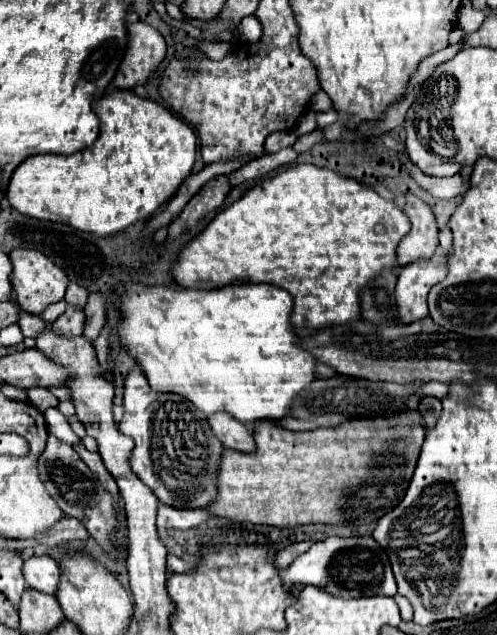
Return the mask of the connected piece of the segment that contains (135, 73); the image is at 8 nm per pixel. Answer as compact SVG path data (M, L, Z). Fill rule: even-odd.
M129 23L129 47L113 77L117 89L133 89L137 83L145 83L151 71L165 59L165 39L147 23Z

